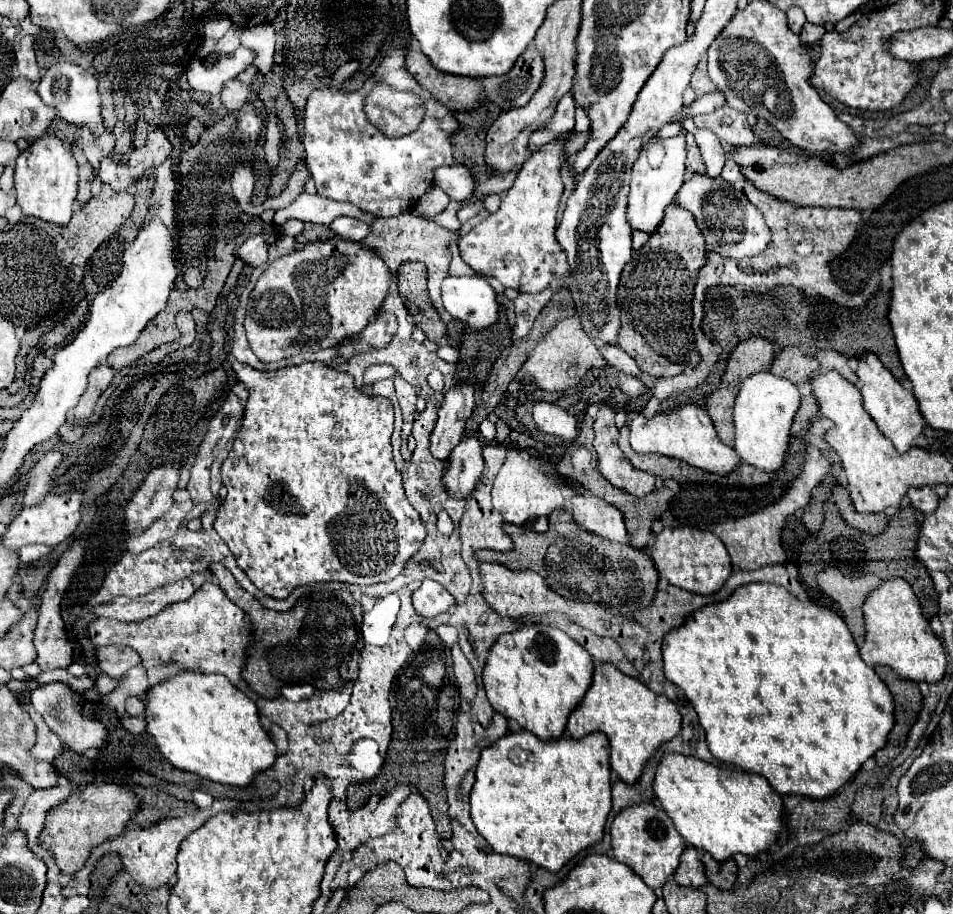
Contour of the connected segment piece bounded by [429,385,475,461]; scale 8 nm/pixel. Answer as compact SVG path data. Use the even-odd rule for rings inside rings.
M455 385L445 393L443 405L439 407L439 419L431 431L431 455L435 459L447 461L451 449L461 441L465 431L465 421L469 419L475 405L473 385Z

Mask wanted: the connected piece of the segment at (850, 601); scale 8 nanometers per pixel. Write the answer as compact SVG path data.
M827 567L819 573L819 587L821 591L839 603L843 611L843 619L847 627L853 633L853 639L857 645L863 645L865 641L865 619L863 619L863 603L869 597L871 591L875 591L881 585L881 579L875 575L863 575L863 577L847 577L841 575L835 567Z

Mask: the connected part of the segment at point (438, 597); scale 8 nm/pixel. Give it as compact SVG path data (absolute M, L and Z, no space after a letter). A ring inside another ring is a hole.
M425 579L423 585L413 593L413 607L417 615L425 619L433 619L455 605L455 597L443 589L437 581Z

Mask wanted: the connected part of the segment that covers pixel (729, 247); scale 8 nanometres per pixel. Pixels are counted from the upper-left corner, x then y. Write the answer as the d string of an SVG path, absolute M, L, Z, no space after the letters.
M695 173L679 189L677 203L679 207L691 211L693 217L697 219L697 227L701 229L707 241L707 249L723 257L731 259L753 257L759 255L761 249L767 249L767 243L771 241L771 231L767 229L759 209L755 209L755 205L747 201L745 193L737 191L733 185L727 185L727 181L721 181L721 177L713 179Z

